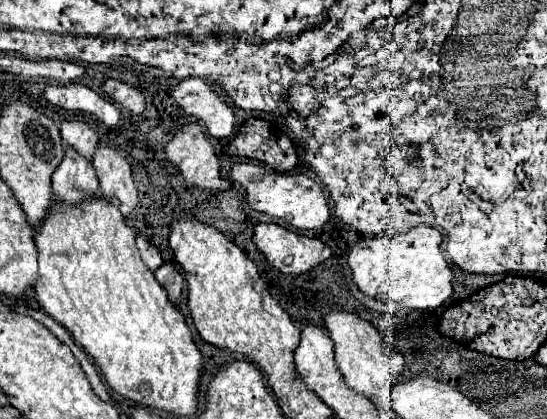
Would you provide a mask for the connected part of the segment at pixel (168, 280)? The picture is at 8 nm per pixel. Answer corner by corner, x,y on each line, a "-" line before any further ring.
162,264
156,272
154,272
158,284
168,292
168,300
176,302
182,294
182,284
184,284
184,276
172,266
172,264

